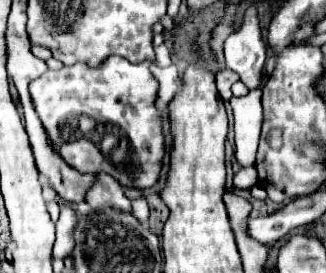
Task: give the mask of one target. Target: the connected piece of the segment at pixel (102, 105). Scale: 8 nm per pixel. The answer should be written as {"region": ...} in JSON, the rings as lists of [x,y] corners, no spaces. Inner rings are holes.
{"region":[[[111,55],[107,57],[99,67],[89,67],[85,63],[77,63],[73,67],[63,67],[59,71],[47,71],[41,77],[37,77],[35,81],[31,81],[29,85],[29,95],[33,101],[33,107],[37,111],[37,117],[43,125],[43,129],[49,135],[49,141],[53,143],[55,151],[59,153],[59,157],[71,165],[73,169],[81,171],[81,173],[109,173],[111,177],[115,177],[123,187],[131,187],[131,189],[149,189],[159,181],[161,169],[163,169],[163,157],[165,157],[165,139],[163,139],[163,123],[161,123],[161,113],[157,109],[157,89],[159,83],[153,77],[153,73],[149,71],[149,67],[155,65],[155,61],[143,61],[143,63],[129,63],[123,57]],[[79,115],[87,115],[91,119],[95,119],[97,123],[123,123],[121,131],[127,137],[127,157],[121,161],[113,161],[109,157],[105,157],[101,153],[101,149],[91,143],[91,141],[65,141],[63,139],[63,125],[69,119],[75,119]]]}

